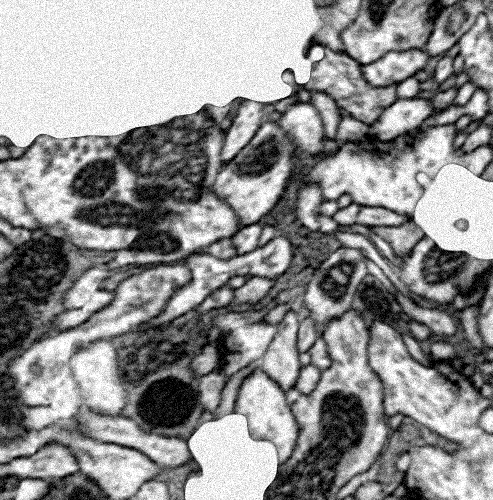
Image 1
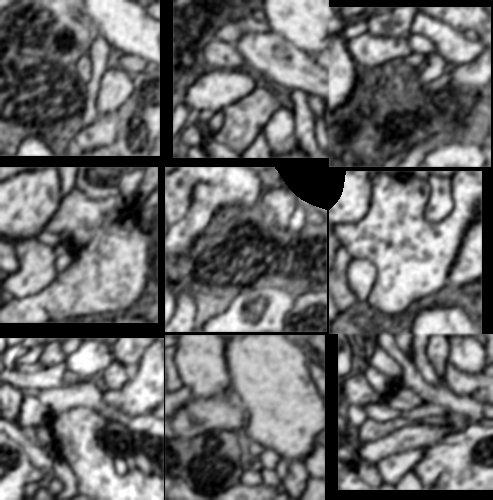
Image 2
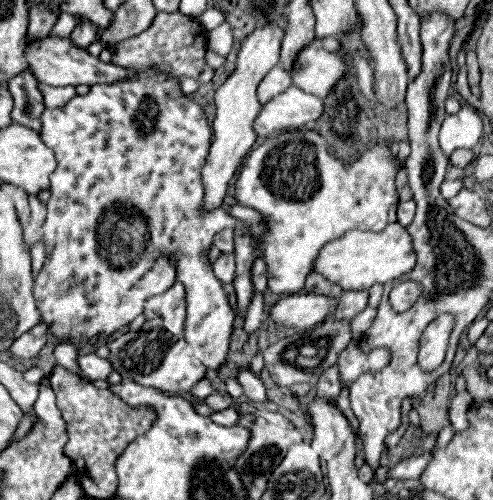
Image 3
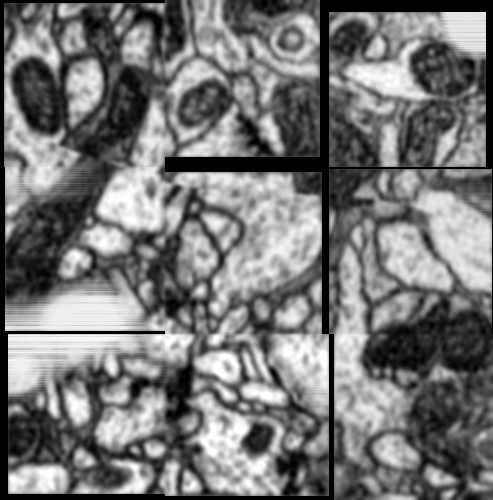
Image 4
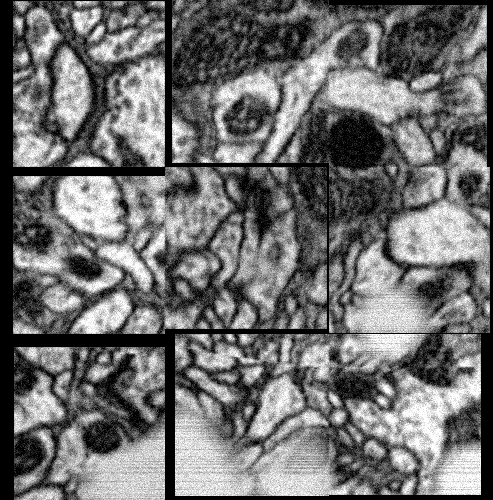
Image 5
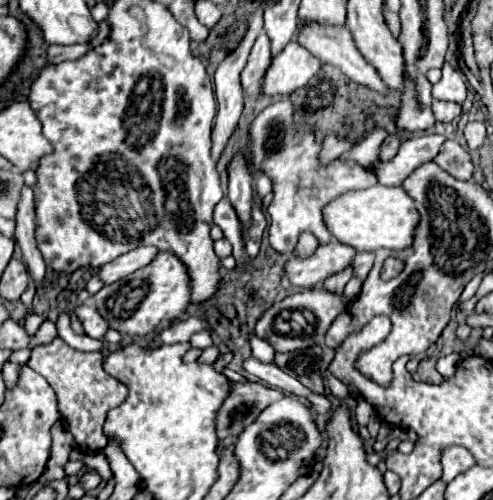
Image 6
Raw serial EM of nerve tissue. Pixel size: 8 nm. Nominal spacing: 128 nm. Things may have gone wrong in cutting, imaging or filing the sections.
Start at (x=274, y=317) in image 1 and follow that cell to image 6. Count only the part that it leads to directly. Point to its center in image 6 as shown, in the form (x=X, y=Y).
(x=308, y=243)

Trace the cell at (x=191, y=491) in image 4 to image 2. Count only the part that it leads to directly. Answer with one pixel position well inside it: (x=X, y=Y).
(x=392, y=469)

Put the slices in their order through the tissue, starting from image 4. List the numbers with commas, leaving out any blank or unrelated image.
4, 2, 5, 1, 6, 3

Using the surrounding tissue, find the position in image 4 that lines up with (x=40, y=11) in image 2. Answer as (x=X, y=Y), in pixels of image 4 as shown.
(x=282, y=83)

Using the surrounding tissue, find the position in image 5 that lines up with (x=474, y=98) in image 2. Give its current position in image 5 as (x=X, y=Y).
(x=222, y=37)

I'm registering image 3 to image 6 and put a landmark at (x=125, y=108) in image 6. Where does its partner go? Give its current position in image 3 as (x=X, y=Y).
(x=129, y=135)

